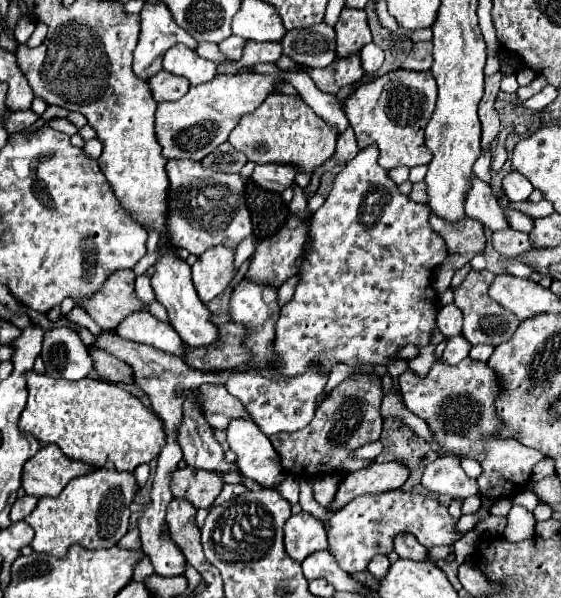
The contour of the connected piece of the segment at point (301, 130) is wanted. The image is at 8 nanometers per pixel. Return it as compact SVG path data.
M270 94L254 112L252 116L244 116L238 126L232 130L228 142L244 152L248 156L250 162L254 164L290 164L290 166L296 166L298 172L314 172L318 166L322 166L336 150L336 130L330 128L320 116L314 114L314 110L300 98L300 96L288 96L288 94Z

